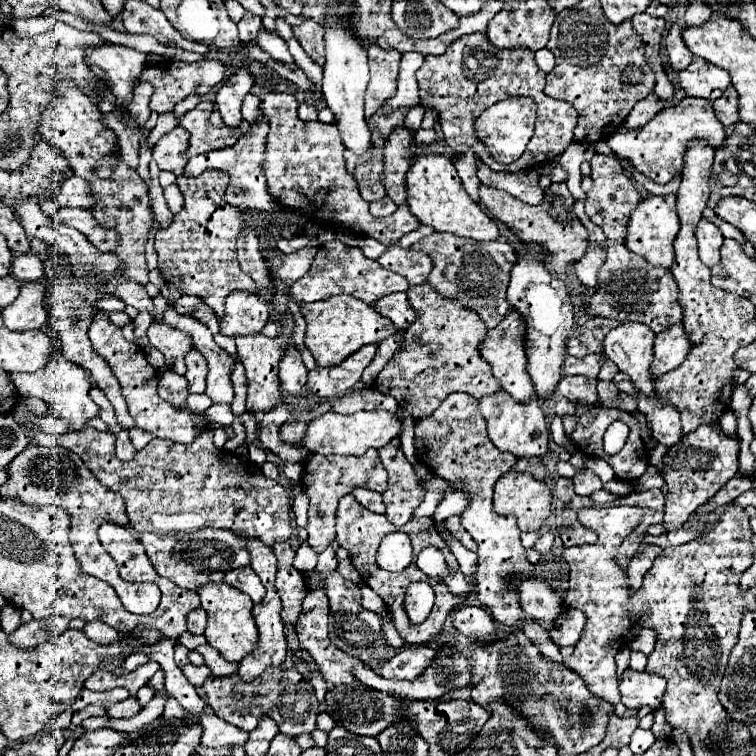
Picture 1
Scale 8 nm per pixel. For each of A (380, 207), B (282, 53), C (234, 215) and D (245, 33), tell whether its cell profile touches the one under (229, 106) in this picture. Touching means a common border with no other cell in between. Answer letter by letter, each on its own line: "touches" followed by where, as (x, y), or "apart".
A: apart
B: apart
C: apart
D: apart

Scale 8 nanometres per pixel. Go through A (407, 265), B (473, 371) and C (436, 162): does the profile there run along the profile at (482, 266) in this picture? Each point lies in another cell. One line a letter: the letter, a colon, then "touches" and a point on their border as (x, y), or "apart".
A: touches (429, 256)
B: touches (461, 303)
C: touches (468, 237)

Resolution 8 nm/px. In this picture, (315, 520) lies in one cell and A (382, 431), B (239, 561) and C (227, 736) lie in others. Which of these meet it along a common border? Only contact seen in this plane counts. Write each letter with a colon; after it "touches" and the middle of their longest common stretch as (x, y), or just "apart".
A: touches (342, 454)
B: apart
C: apart

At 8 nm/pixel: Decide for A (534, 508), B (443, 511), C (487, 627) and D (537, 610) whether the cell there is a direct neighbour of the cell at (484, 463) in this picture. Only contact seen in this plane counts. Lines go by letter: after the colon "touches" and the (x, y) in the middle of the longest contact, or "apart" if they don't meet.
A: touches (501, 513)
B: touches (467, 501)
C: touches (488, 611)
D: touches (520, 604)

